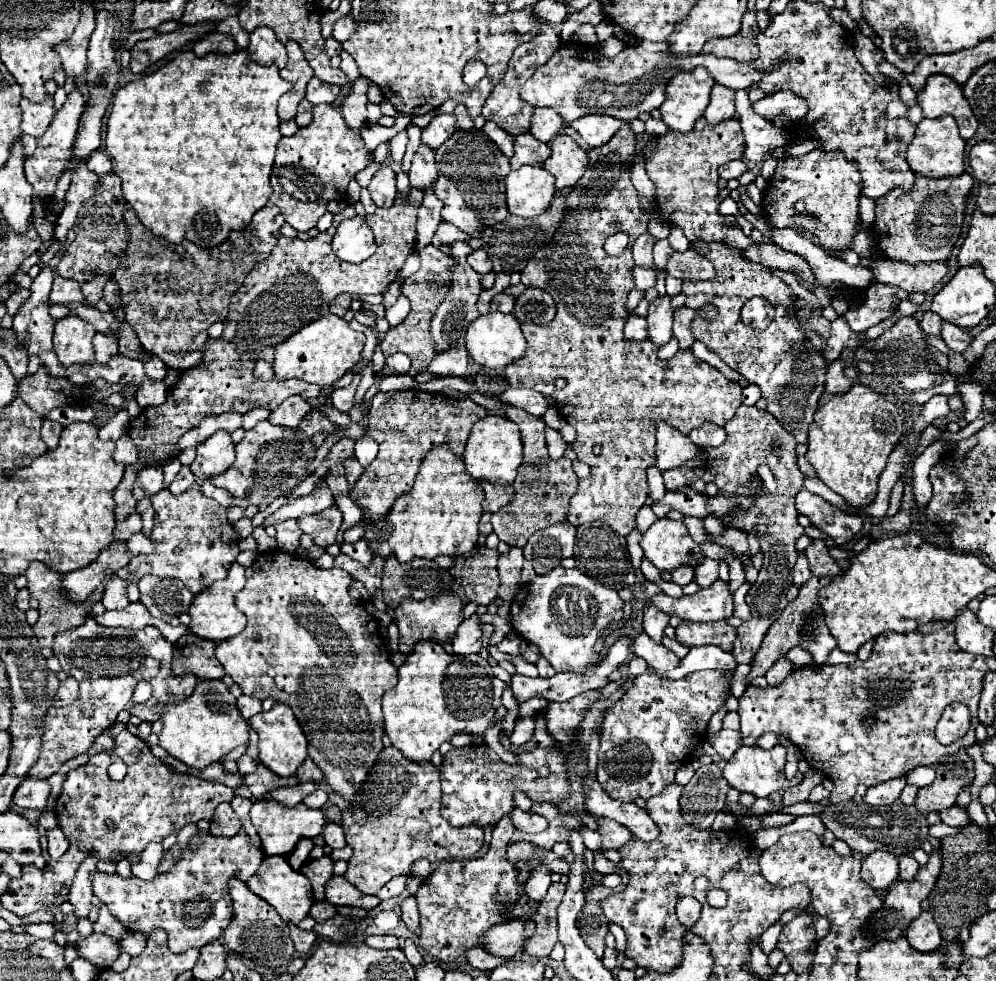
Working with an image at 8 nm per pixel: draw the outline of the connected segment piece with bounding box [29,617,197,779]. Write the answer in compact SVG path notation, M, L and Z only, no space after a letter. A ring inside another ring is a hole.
M89 617L81 627L57 635L53 651L61 661L61 669L79 681L79 699L69 707L47 711L45 733L41 737L41 753L37 763L29 769L29 777L35 779L47 779L59 771L65 761L87 753L95 737L115 723L119 711L127 709L141 721L153 723L159 719L161 707L169 699L185 699L197 683L195 675L173 675L173 643L169 643L155 627L145 627L141 631L103 627L93 617ZM137 681L149 681L153 685L153 695L147 703L133 707L131 695Z

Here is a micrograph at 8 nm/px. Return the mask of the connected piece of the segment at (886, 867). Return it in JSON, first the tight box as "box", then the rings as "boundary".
{"box":[861,851,899,891],"boundary":[[[873,851],[863,859],[861,879],[877,891],[887,891],[899,877],[897,859],[885,851]]]}

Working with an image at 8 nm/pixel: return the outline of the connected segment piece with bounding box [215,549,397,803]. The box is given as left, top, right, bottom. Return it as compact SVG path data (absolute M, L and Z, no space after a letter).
M277 549L261 553L253 565L253 575L235 599L239 611L247 617L247 627L241 635L217 643L215 655L245 695L261 701L273 697L293 707L309 741L309 757L323 771L323 783L353 803L355 791L365 783L377 755L383 751L381 697L397 685L397 667L389 659L377 621L365 611L361 601L349 595L349 585L351 575L343 569L321 569L309 559L285 555Z

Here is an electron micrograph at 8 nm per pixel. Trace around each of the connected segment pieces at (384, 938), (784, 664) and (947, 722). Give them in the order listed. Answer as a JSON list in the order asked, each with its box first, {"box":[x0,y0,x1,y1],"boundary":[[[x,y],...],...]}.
[{"box":[365,933,399,949],"boundary":[[[381,933],[381,935],[367,935],[365,943],[375,947],[375,949],[397,949],[399,947],[399,939],[395,935],[389,933]]]},{"box":[767,655,793,685],"boundary":[[[781,655],[781,657],[775,661],[775,665],[767,671],[767,681],[769,681],[769,685],[781,683],[791,671],[793,671],[793,663],[789,661],[787,655]]]},{"box":[937,703,969,745],"boundary":[[[953,703],[945,707],[939,723],[937,723],[937,739],[943,745],[949,745],[961,737],[961,727],[969,727],[965,723],[965,705]]]}]

